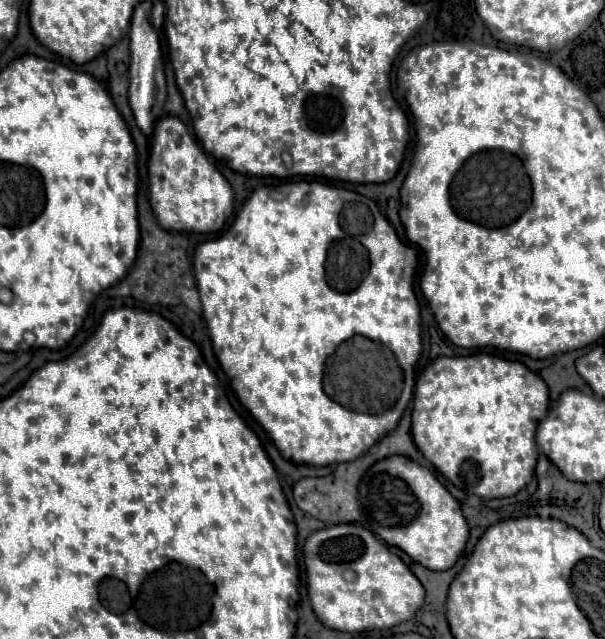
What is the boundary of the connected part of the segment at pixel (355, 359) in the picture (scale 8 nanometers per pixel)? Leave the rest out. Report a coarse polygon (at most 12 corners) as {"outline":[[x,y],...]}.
{"outline":[[320,181],[193,257],[239,401],[295,465],[413,395],[415,251]]}

